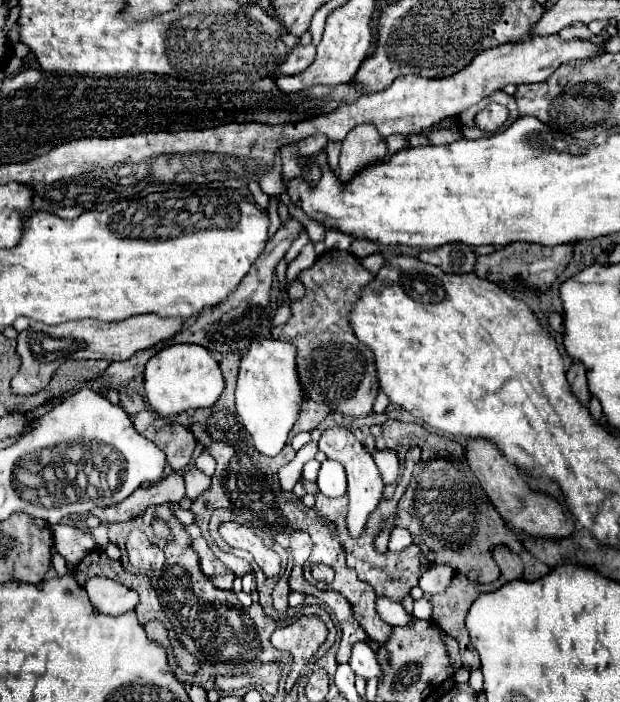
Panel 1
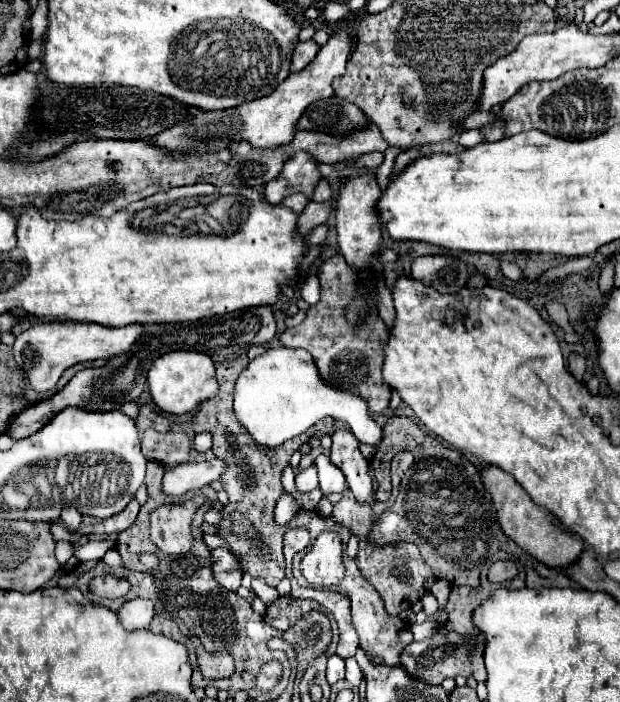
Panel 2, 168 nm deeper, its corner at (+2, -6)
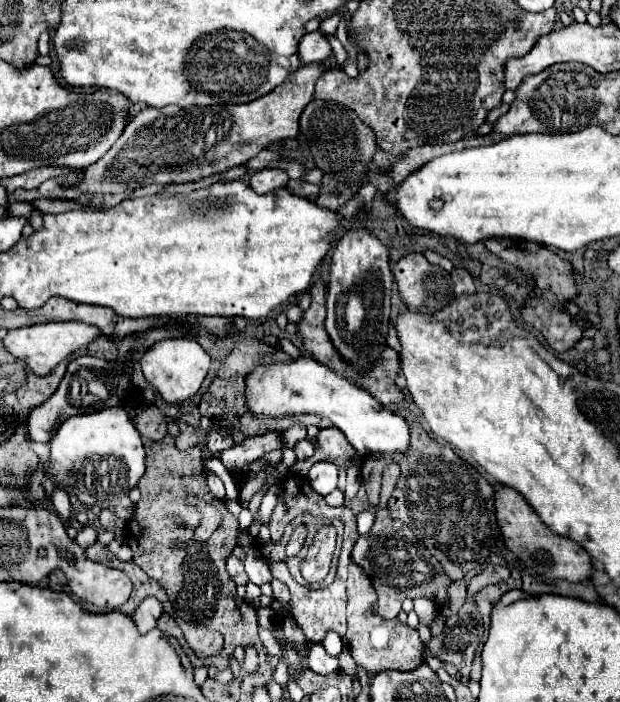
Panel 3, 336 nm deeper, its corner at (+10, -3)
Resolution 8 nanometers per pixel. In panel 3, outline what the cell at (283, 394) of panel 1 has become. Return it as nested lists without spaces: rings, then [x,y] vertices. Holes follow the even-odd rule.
[[[311,357],[259,365],[245,377],[245,407],[257,419],[285,419],[319,415],[343,431],[357,453],[405,453],[409,447],[409,425],[391,409],[381,407],[365,389]]]

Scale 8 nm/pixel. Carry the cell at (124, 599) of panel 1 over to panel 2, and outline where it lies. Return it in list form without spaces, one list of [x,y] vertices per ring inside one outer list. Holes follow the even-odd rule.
[[[129,600],[123,604],[123,608],[117,612],[121,624],[127,630],[147,630],[153,616],[155,616],[155,608],[153,608],[153,600]]]

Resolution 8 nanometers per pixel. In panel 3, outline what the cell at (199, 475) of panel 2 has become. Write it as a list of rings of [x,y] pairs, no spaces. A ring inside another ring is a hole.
[[[267,433],[259,437],[247,437],[243,443],[235,443],[233,447],[219,453],[219,461],[229,469],[245,469],[257,459],[261,459],[265,453],[283,447],[283,437],[279,433]]]

